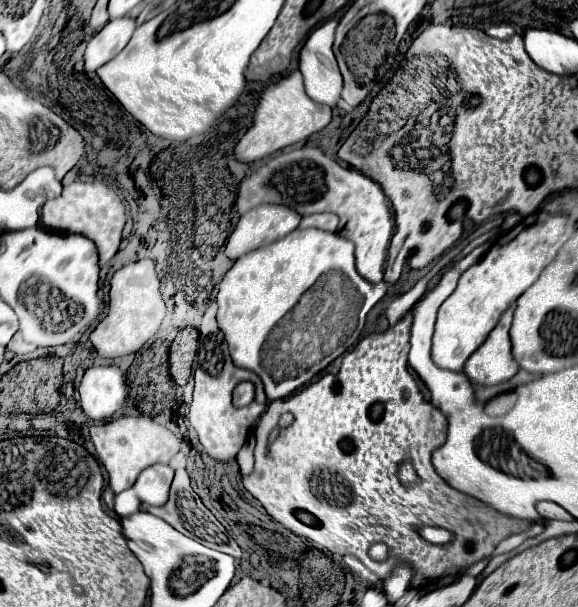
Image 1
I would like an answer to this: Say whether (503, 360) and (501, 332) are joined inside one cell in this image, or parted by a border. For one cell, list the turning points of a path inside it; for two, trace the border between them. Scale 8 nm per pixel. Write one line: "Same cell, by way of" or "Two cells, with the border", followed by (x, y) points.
Same cell, by way of (494, 359)

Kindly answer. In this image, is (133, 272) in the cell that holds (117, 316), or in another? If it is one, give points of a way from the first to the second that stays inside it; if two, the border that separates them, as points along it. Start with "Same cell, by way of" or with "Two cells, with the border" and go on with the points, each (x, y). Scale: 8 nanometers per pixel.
Same cell, by way of (131, 294)

